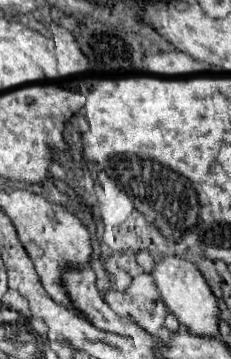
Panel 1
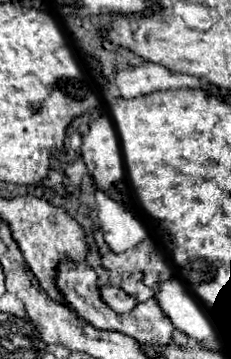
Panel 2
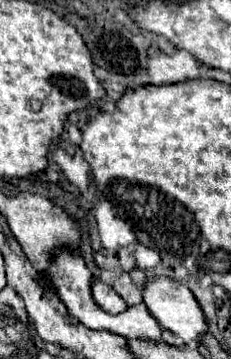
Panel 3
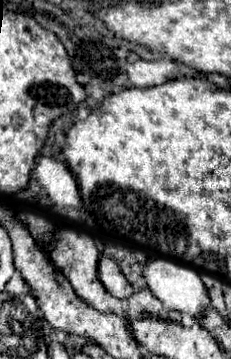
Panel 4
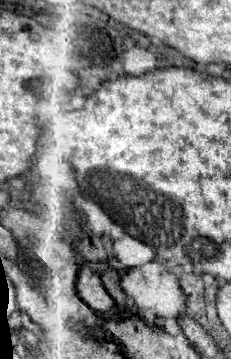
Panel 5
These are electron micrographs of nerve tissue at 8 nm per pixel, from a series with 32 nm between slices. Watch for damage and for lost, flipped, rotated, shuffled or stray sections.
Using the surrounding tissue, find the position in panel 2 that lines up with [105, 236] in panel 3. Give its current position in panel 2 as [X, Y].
[109, 237]

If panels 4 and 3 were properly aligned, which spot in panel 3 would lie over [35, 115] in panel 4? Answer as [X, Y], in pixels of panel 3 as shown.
[50, 102]

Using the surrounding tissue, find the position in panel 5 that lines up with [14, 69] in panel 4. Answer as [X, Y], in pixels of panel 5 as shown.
[13, 66]

